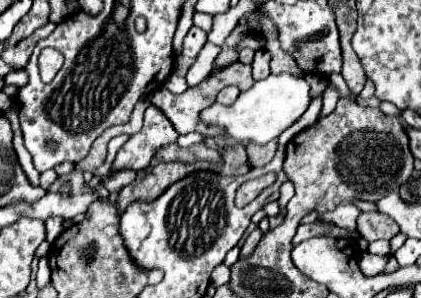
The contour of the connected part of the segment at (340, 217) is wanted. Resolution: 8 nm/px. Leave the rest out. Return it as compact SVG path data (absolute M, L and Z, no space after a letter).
M340 206L340 208L332 210L332 212L322 214L320 218L322 218L324 222L334 222L336 226L354 232L354 230L356 230L356 220L358 220L360 214L362 214L362 210L360 210L358 206Z

